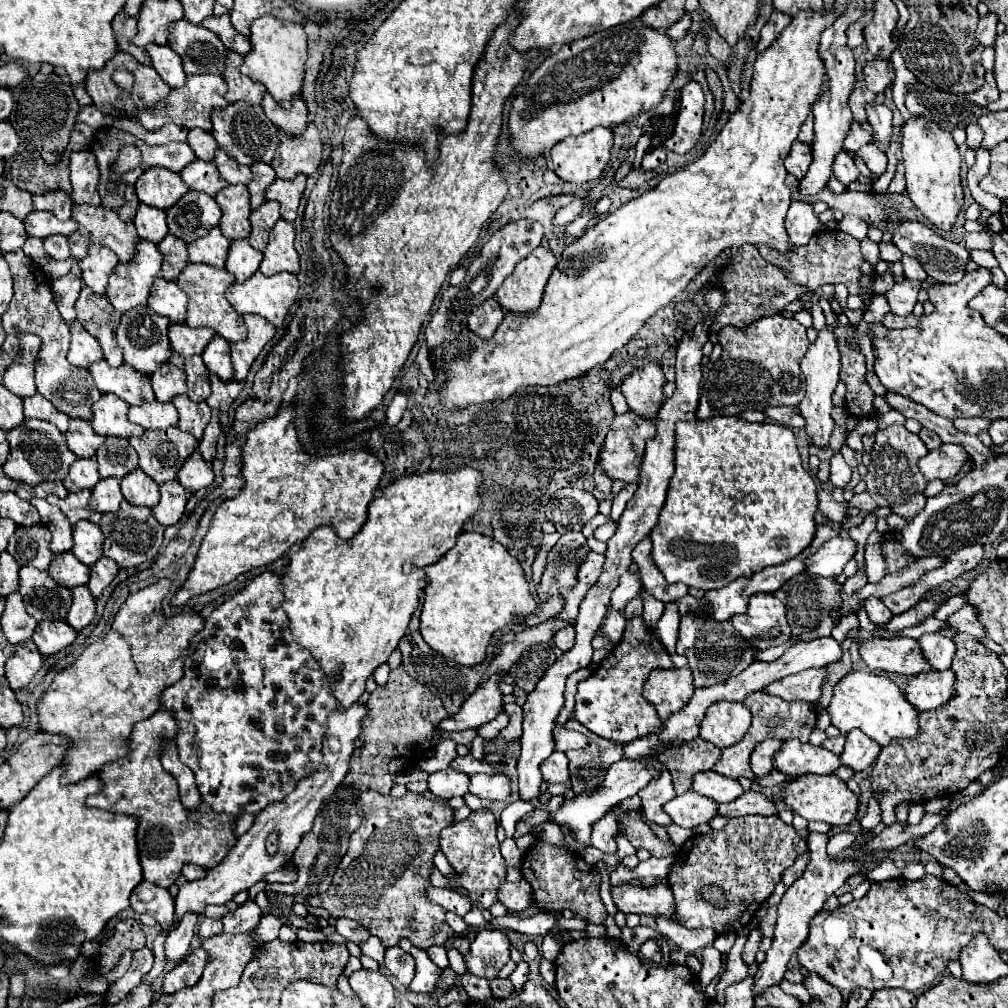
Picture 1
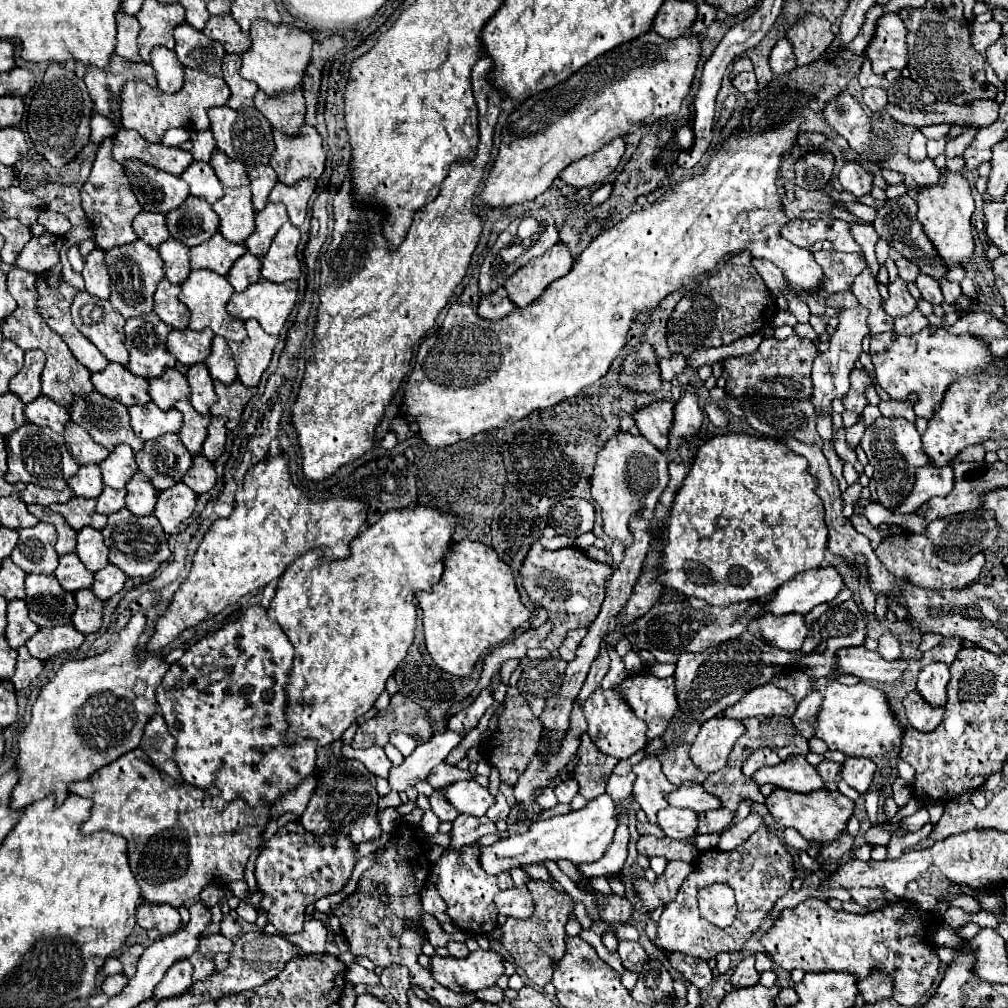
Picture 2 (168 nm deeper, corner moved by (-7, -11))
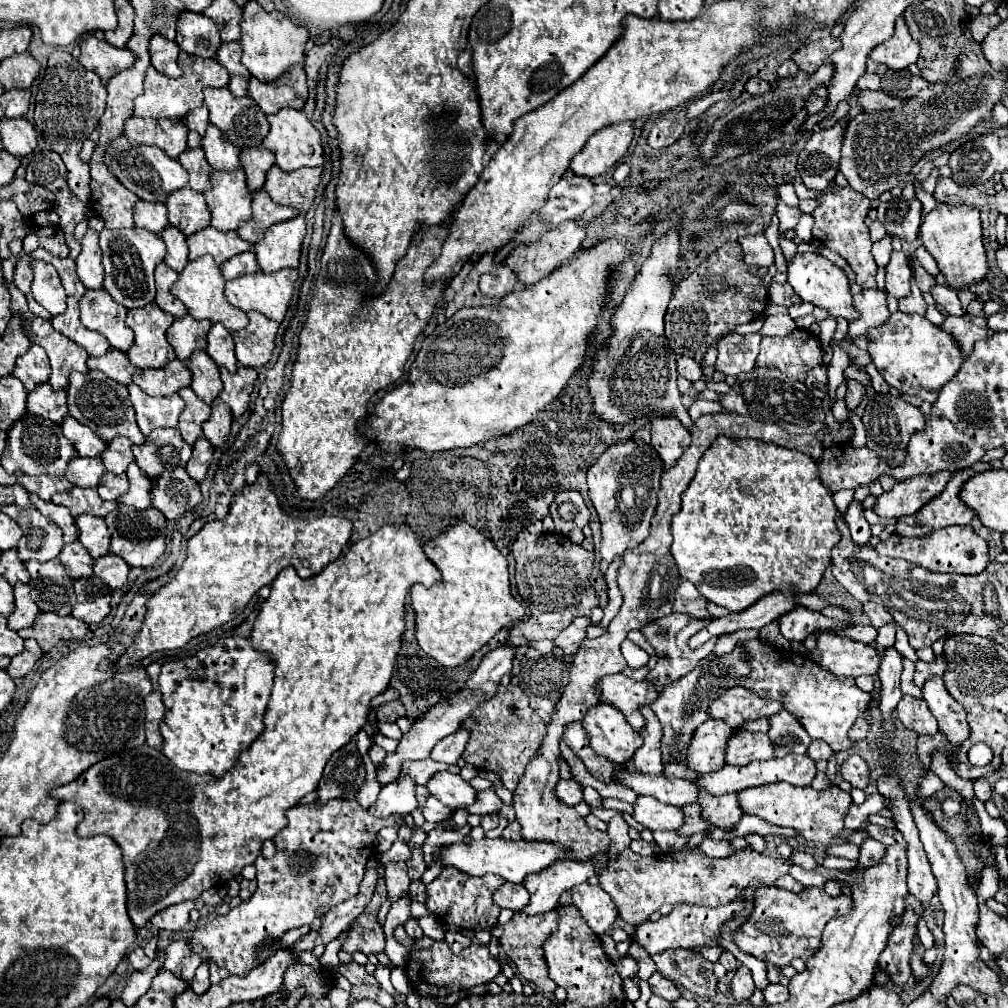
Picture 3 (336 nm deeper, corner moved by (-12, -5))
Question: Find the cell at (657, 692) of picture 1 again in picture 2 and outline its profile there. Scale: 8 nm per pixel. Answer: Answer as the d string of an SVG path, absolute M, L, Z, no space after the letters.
M635 675L617 683L613 689L647 723L647 739L659 737L671 723L677 711L675 679L659 679L653 675Z

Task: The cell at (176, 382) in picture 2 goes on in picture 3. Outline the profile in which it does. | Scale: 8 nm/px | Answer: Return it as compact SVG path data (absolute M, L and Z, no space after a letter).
M174 359L164 369L144 369L142 375L136 375L134 383L148 395L170 397L178 393L178 389L190 387L190 381L188 367L180 359Z

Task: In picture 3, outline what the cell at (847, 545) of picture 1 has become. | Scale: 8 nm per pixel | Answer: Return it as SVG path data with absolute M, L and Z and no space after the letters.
M772 591L764 597L760 597L760 601L756 601L754 605L750 605L748 609L744 609L740 613L728 613L726 617L714 619L708 627L704 627L700 633L696 633L690 639L690 647L700 647L708 639L732 633L736 629L762 629L768 623L772 623L774 619L778 619L780 615L792 611L796 607L796 597L798 597L798 593L794 593L794 591L790 595Z

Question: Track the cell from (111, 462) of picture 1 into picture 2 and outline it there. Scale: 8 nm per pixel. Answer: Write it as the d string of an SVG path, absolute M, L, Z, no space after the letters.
M117 445L105 461L99 463L103 473L103 483L113 489L123 489L127 479L131 479L137 471L137 463L133 457L133 449L127 445Z

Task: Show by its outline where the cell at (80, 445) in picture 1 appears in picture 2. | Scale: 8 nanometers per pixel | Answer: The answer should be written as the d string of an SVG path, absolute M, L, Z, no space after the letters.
M67 423L63 437L65 437L65 443L67 443L67 451L71 453L71 457L79 465L101 463L109 455L109 451L103 445L95 443L91 439L91 435L87 435L87 431L83 427L79 427L77 423Z

